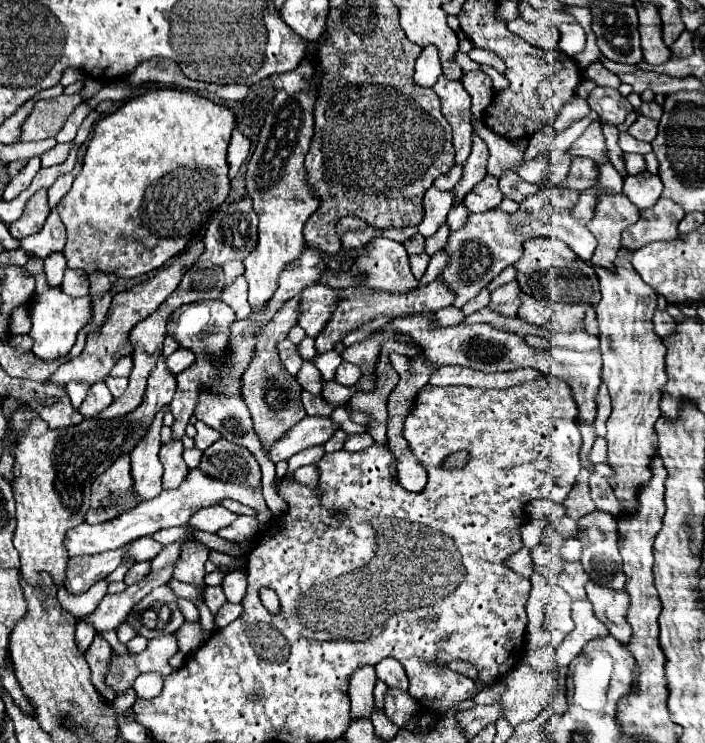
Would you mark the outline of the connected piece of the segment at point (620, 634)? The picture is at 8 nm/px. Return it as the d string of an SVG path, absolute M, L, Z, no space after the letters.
M594 583L586 585L586 593L588 593L590 603L596 609L596 615L608 623L610 635L614 635L618 641L628 645L632 637L632 625L626 619L626 613L630 609L628 593L604 589Z

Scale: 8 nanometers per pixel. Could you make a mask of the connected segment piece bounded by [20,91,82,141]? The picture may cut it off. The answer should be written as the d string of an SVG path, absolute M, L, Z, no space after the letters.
M82 91L74 95L58 95L56 99L42 99L20 127L20 141L40 141L56 137L76 105L82 103Z

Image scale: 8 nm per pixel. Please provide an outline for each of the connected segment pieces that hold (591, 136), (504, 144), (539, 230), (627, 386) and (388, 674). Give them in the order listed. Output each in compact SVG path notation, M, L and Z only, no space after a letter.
M594 121L570 147L572 155L582 155L582 157L590 157L592 161L596 161L598 165L606 165L610 163L608 159L608 149L606 149L606 139L602 133L602 123Z
M474 119L474 131L488 145L488 153L490 153L488 165L486 165L488 175L500 179L504 171L516 171L522 165L526 147L518 147L518 145L512 145L510 141L496 137L496 133L492 133L486 125L482 125L480 119Z
M546 187L536 195L526 197L520 203L516 213L504 213L492 209L486 213L470 213L468 223L460 231L452 231L448 245L444 247L450 253L450 265L442 271L444 283L456 293L456 307L462 307L466 301L476 297L496 275L500 275L508 265L518 261L522 255L522 243L532 237L554 237L564 241L580 259L590 261L596 249L596 237L588 233L584 221L580 221L572 207L578 201L578 191L562 187Z
M620 247L614 269L602 269L602 267L594 267L594 269L600 279L600 291L602 291L602 301L596 305L596 319L598 319L598 327L600 327L598 337L600 337L600 351L602 351L602 361L604 361L602 381L606 383L610 397L612 397L612 415L606 421L606 427L608 427L606 439L608 439L608 463L614 467L616 479L608 479L608 483L612 485L620 505L624 509L632 509L632 505L636 503L638 485L646 483L650 477L648 463L658 445L654 423L660 417L662 387L668 383L666 361L664 361L668 347L664 345L664 339L654 333L654 323L652 323L658 295L648 283L642 281L642 277L632 267L632 251Z
M386 657L376 665L376 675L380 677L380 681L384 681L390 689L400 689L406 691L408 689L408 677L404 667L394 659L394 657Z

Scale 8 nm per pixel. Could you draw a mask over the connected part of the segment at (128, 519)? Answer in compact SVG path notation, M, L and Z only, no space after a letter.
M192 469L190 475L188 475L188 481L182 485L182 489L162 491L152 501L144 501L144 503L136 505L134 509L122 513L120 517L116 517L116 519L112 519L108 523L98 523L98 525L82 523L82 525L70 529L68 537L66 537L66 549L68 549L70 557L72 555L74 557L76 555L96 555L96 553L104 553L104 551L110 551L110 549L118 549L124 543L130 543L130 541L134 541L138 537L144 537L144 535L152 535L152 533L156 533L160 529L184 526L196 511L200 511L204 507L210 507L210 505L218 505L222 499L234 499L234 501L240 501L242 505L254 507L260 513L258 515L260 529L264 525L268 525L268 521L274 517L274 515L270 515L270 511L268 511L268 507L264 503L262 485L256 487L256 489L250 487L248 483L236 485L236 483L230 483L230 481L224 481L224 479L210 477L200 469Z

